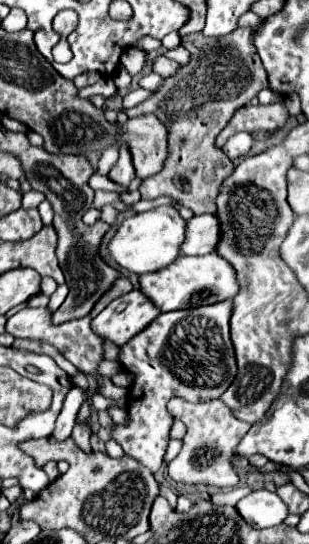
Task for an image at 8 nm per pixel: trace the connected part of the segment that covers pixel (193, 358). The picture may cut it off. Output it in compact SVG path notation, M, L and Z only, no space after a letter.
M231 301L193 307L185 311L161 313L153 323L149 323L149 327L145 327L145 331L141 331L141 335L135 335L133 339L129 339L129 343L119 347L119 363L135 379L129 387L129 405L127 405L129 419L123 425L113 425L111 439L117 441L129 457L137 459L153 473L163 465L163 455L165 455L171 425L173 425L173 417L167 413L167 401L171 397L183 397L191 403L211 401L221 397L235 379L237 365L235 365L233 345L229 337L229 313L231 313Z

